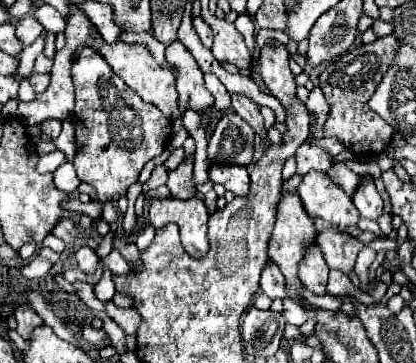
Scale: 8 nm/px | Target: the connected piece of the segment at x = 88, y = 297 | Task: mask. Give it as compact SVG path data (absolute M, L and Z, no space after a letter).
M76 282L76 284L74 284L74 288L78 290L80 300L82 300L82 302L84 302L88 308L92 308L92 310L96 310L96 312L104 312L104 304L102 304L100 300L96 300L96 298L94 298L92 286L82 284L82 282Z

